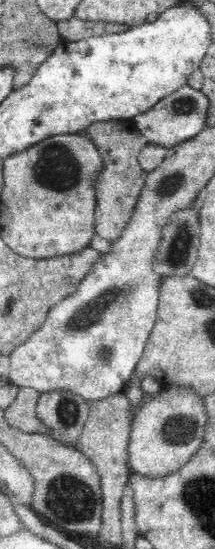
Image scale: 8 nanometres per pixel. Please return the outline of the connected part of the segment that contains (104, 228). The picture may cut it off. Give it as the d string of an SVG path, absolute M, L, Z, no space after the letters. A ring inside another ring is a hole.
M118 119L92 123L86 128L86 137L96 144L103 161L103 168L95 185L95 233L102 239L113 242L126 227L144 187L146 173L142 172L138 155L149 141L141 135L132 121Z

